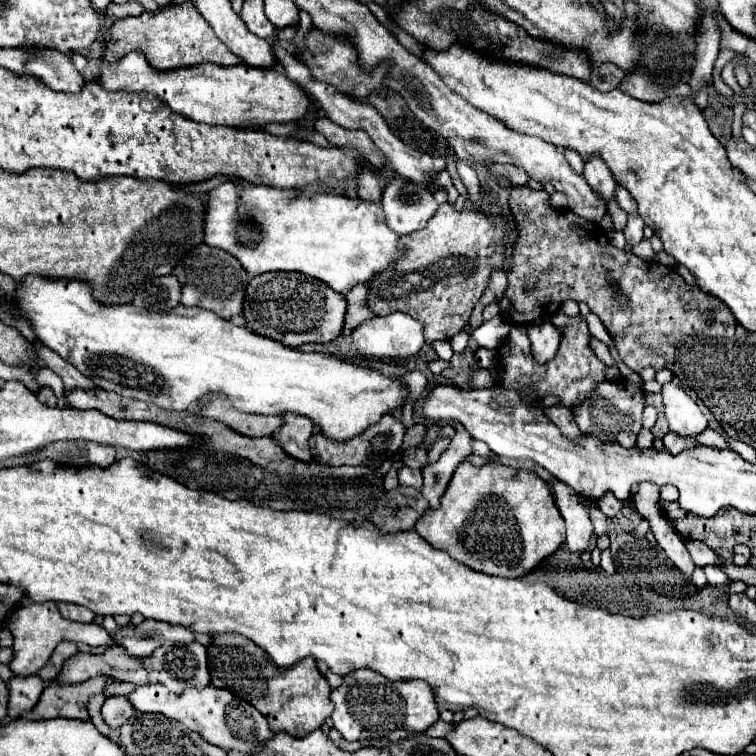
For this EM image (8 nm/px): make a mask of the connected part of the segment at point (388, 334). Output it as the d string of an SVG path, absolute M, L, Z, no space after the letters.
M404 313L374 317L352 333L354 345L364 357L412 357L424 347L422 323Z

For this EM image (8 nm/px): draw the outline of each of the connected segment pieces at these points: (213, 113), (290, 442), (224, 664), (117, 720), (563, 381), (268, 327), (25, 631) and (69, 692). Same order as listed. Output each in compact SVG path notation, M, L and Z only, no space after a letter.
M132 51L116 63L102 63L102 71L96 83L106 91L156 95L174 113L208 125L244 127L266 123L290 123L302 119L310 105L310 99L300 85L296 85L284 75L278 75L270 67L252 67L246 63L224 67L216 63L202 63L186 69L156 71L148 65L142 51Z
M284 413L284 425L272 437L278 439L278 443L282 445L282 449L288 455L292 455L300 461L312 461L312 453L308 447L312 427L314 427L314 423L308 417Z
M212 635L208 667L212 677L210 683L230 689L252 703L268 719L272 733L286 731L292 737L304 737L314 729L320 729L334 711L330 685L316 669L314 657L306 657L292 667L276 667L276 663L272 663L272 659L250 639L242 635Z
M108 697L102 705L102 717L112 729L120 729L136 713L138 711L132 709L132 703L128 703L126 697Z
M560 311L554 317L554 323L562 331L562 343L560 343L556 357L550 359L548 363L536 363L536 359L532 355L526 325L512 325L508 337L504 339L504 343L498 349L500 365L502 365L500 387L514 389L518 393L532 391L536 395L536 399L542 399L544 395L554 395L560 399L558 405L572 409L578 403L582 403L596 389L598 383L606 381L606 365L596 357L596 353L590 347L592 335L590 335L588 323L582 319L582 315L570 317Z
M262 273L256 275L246 287L244 317L248 329L280 341L288 347L300 347L304 343L330 343L342 335L344 329L344 295L332 291L320 279L312 279L304 273Z
M52 601L22 605L8 615L6 623L14 635L14 647L12 647L14 659L10 663L10 669L20 677L34 675L40 667L44 667L54 647L62 641L74 641L74 643L86 643L86 645L110 645L110 635L102 625L62 619L62 615L58 613L58 603L52 603Z
M92 677L78 685L48 685L38 701L38 705L28 711L26 719L52 719L52 717L70 717L70 719L90 719L88 715L88 699L104 693L106 685L112 677Z

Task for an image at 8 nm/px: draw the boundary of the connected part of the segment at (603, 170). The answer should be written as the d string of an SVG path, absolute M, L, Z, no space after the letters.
M592 155L592 159L584 163L584 177L592 185L592 189L596 189L604 197L604 201L614 197L614 177L598 155Z

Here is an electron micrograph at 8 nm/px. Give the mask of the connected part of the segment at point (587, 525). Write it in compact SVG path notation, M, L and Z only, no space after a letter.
M562 481L552 483L556 505L566 521L566 547L570 551L586 551L590 539L594 535L594 527L588 515L588 509L582 505L582 495L576 493L572 487L564 485Z

